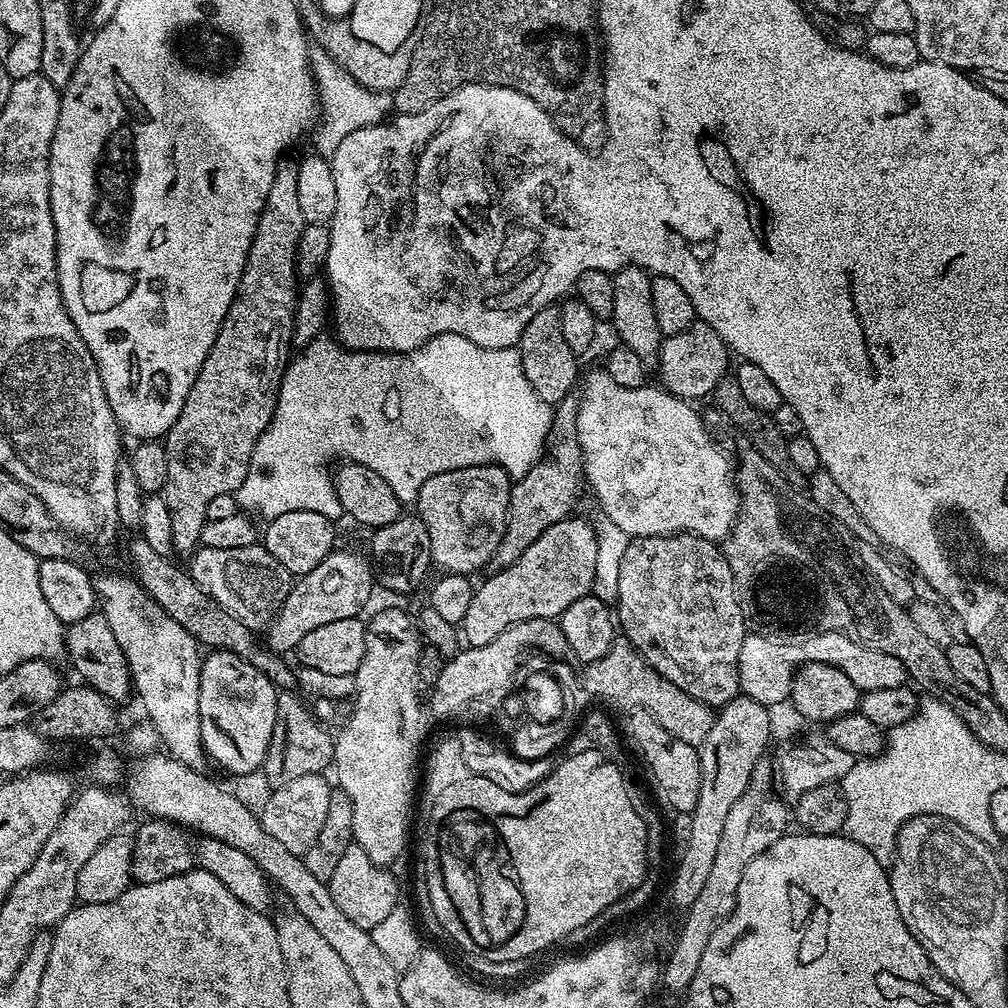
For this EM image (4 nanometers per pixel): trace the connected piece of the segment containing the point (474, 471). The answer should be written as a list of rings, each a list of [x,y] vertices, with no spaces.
[[[497,464],[466,466],[462,470],[446,470],[422,482],[422,490],[418,490],[418,498],[414,502],[414,512],[422,522],[426,522],[426,530],[430,533],[432,563],[437,569],[441,568],[439,570],[441,573],[468,576],[478,571],[483,564],[487,565],[491,561],[492,555],[498,548],[498,542],[502,540],[502,534],[506,530],[513,483],[513,477]]]

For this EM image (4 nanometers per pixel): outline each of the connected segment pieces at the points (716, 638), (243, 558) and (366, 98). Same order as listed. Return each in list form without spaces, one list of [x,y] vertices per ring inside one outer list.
[[[677,532],[674,536],[634,536],[626,546],[626,555],[622,558],[622,567],[618,574],[618,598],[614,602],[614,616],[622,635],[640,651],[640,656],[655,672],[662,674],[666,682],[674,682],[678,690],[690,694],[690,698],[698,698],[698,702],[709,704],[714,710],[724,707],[726,702],[741,695],[738,682],[738,654],[742,650],[742,642],[746,635],[746,621],[740,609],[740,598],[736,594],[734,574],[730,570],[730,562],[726,562],[721,545],[701,536],[687,532]]]
[[[259,543],[242,546],[242,550],[214,550],[203,546],[191,553],[192,581],[214,598],[218,606],[225,608],[238,622],[253,630],[263,629],[276,616],[276,611],[286,602],[294,577]]]
[[[321,46],[309,51],[309,64],[316,82],[319,110],[318,125],[313,135],[316,144],[314,150],[317,155],[330,160],[347,135],[383,123],[393,111],[394,100],[389,93],[370,91],[363,87]]]

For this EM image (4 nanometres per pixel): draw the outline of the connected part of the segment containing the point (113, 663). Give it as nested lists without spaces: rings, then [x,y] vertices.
[[[94,610],[86,618],[78,618],[78,622],[67,625],[64,651],[73,670],[84,679],[81,681],[87,687],[98,689],[107,700],[119,702],[133,695],[134,685],[128,659],[122,646],[118,646],[118,638],[114,638],[114,630],[110,630],[110,622],[106,622],[103,611]]]

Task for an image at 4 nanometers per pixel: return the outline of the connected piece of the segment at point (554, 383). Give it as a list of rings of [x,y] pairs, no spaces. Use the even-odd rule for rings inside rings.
[[[549,306],[538,310],[538,314],[534,314],[530,322],[526,322],[526,330],[522,330],[522,338],[518,347],[522,358],[522,370],[530,381],[530,386],[534,386],[538,398],[542,398],[542,402],[555,406],[564,401],[567,396],[573,395],[578,384],[578,376],[576,380],[578,353],[570,350],[562,334],[559,307]]]

